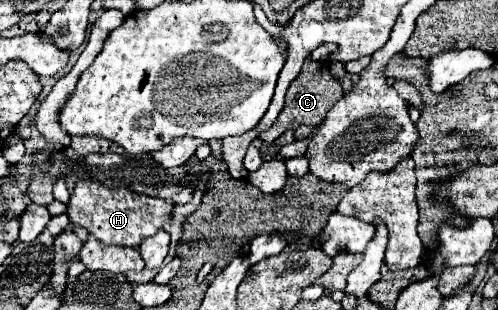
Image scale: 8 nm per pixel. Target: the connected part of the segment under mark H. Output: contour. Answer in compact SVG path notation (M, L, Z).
M78 180L72 200L68 202L68 218L70 224L84 226L90 234L94 234L104 244L120 244L120 246L138 246L144 236L156 234L172 212L172 202L164 202L146 194L136 194L128 188L106 188L96 180Z

